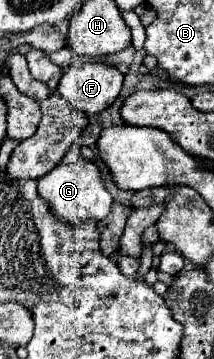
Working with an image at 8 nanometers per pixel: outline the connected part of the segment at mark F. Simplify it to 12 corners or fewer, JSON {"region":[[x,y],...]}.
{"region":[[104,62],[64,70],[58,92],[84,114],[106,110],[124,74]]}

